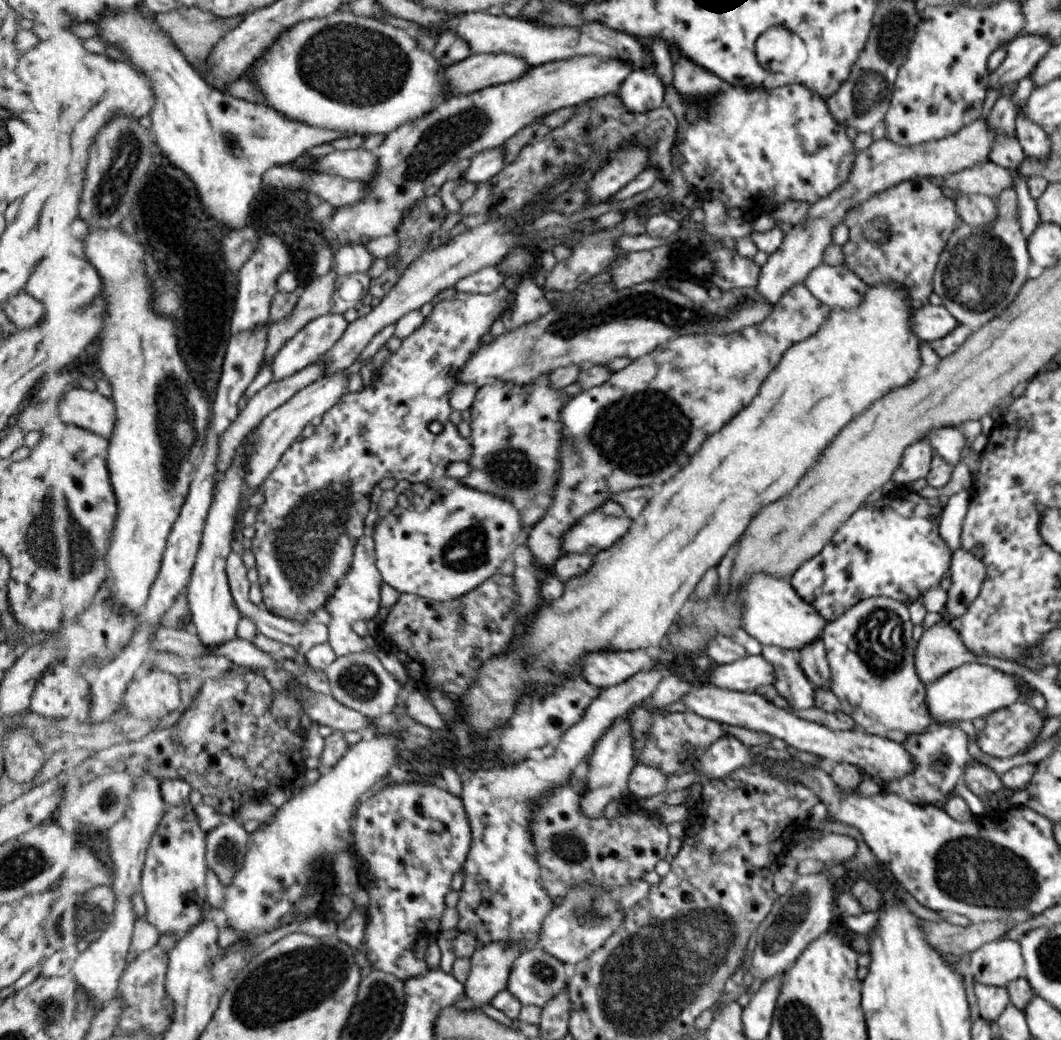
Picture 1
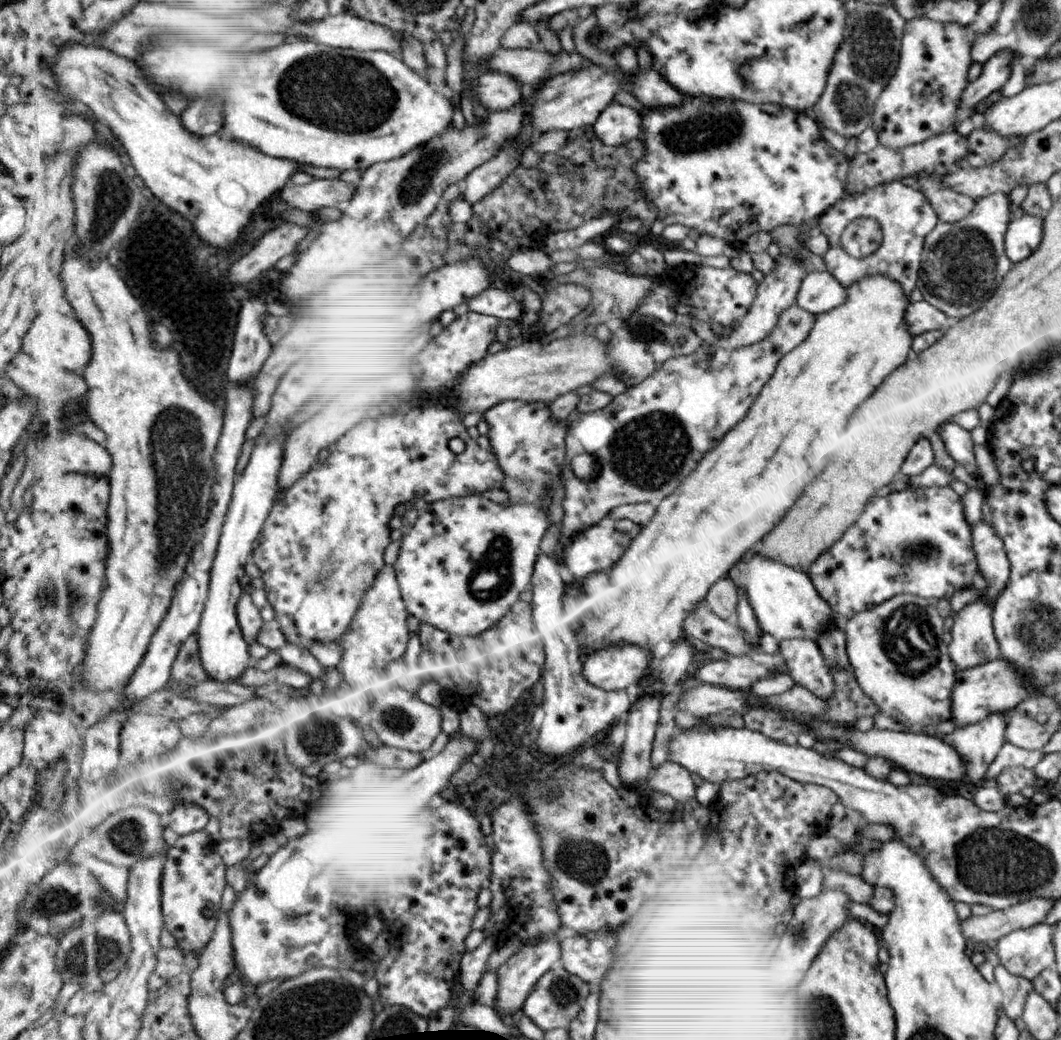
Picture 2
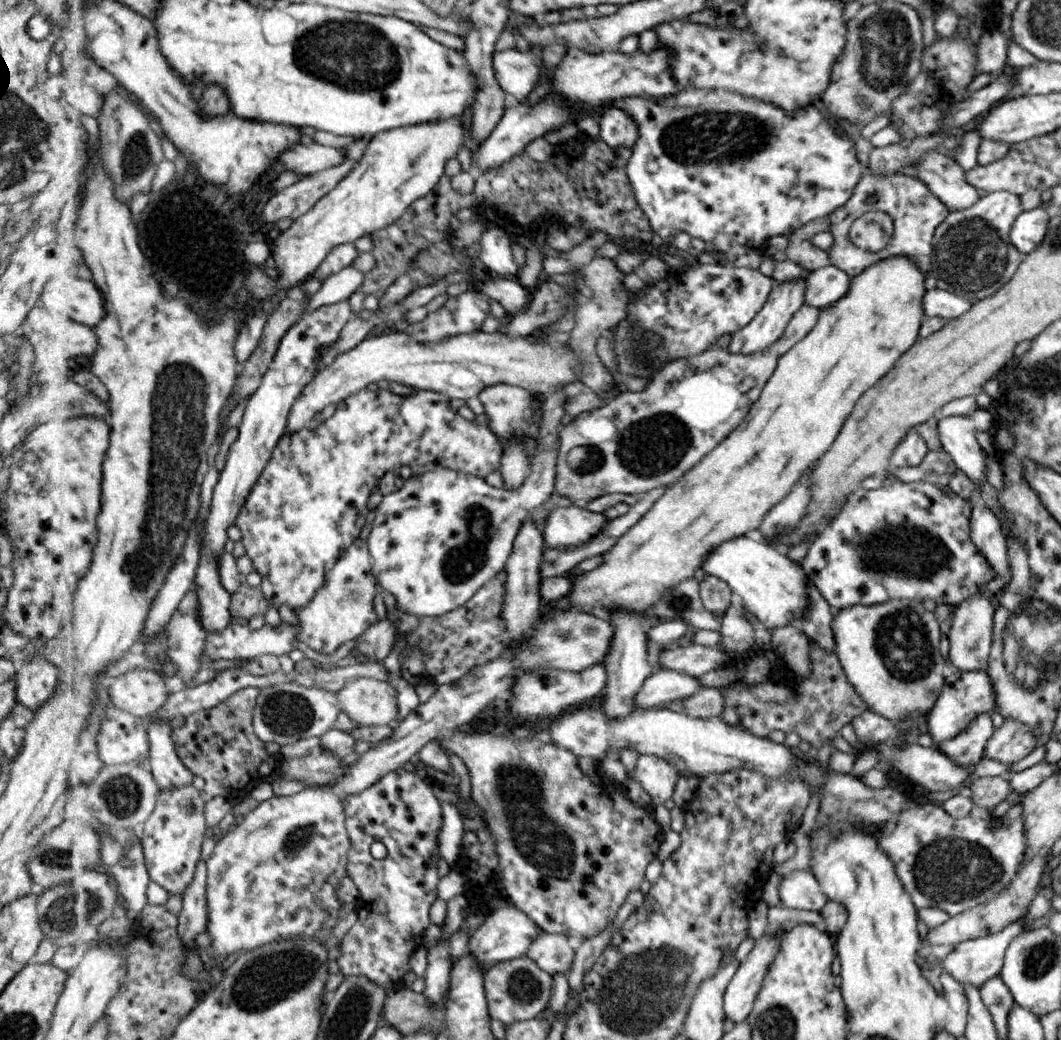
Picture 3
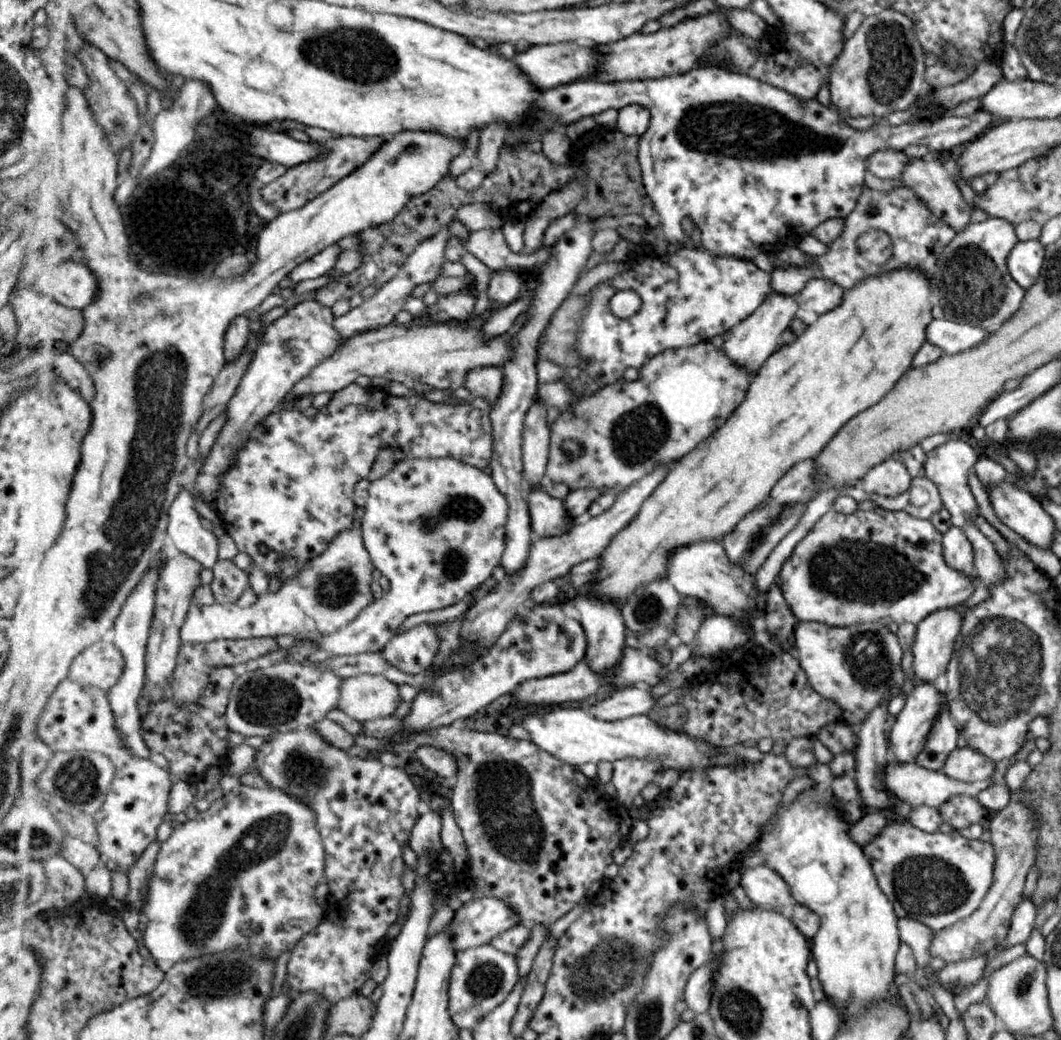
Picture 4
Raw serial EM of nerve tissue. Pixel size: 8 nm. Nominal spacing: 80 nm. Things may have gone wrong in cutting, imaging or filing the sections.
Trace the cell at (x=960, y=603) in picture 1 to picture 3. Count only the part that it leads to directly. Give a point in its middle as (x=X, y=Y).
(x=987, y=533)

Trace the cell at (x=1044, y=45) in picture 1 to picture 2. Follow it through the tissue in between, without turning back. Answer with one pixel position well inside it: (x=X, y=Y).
(x=996, y=70)

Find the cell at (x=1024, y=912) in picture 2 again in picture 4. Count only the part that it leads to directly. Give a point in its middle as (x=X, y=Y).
(x=1013, y=833)

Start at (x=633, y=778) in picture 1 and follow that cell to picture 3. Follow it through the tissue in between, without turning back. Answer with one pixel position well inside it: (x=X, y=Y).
(x=659, y=779)

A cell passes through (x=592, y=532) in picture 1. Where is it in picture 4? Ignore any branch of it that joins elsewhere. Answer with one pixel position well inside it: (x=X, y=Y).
(x=550, y=520)

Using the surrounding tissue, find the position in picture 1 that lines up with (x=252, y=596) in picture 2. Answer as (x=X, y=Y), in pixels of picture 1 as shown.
(x=239, y=554)

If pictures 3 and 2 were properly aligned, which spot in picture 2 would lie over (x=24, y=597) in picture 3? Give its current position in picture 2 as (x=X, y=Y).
(x=23, y=644)

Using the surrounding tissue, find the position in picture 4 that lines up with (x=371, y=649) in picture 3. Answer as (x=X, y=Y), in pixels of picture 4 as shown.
(x=370, y=638)

